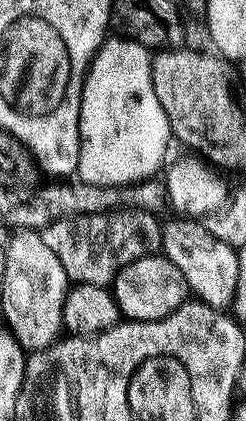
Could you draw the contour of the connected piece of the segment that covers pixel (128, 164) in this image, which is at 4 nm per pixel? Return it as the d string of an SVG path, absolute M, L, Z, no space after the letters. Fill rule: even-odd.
M110 36L103 41L90 63L90 69L86 71L86 83L82 85L78 131L82 139L76 174L83 183L124 186L126 183L141 182L142 179L153 179L163 169L172 135L168 116L164 116L164 108L160 108L160 100L156 98L156 88L152 82L151 51L121 36Z

